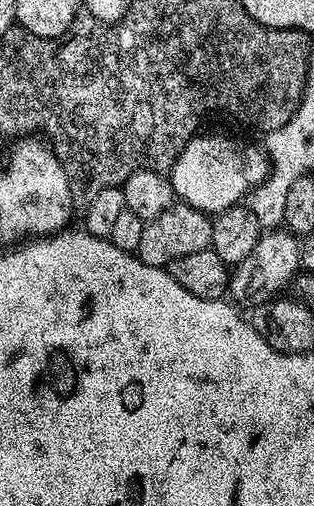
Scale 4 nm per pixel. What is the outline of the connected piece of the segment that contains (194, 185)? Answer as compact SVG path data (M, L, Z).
M193 136L180 151L180 157L170 170L173 193L183 203L198 210L215 214L239 204L253 188L257 188L268 176L270 161L265 149L232 136Z

